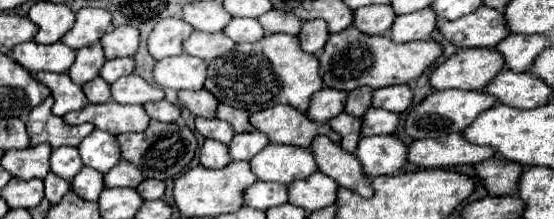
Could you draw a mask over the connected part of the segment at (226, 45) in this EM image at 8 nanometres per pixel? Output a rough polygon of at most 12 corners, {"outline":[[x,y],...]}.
{"outline":[[193,32],[185,54],[213,60],[235,46],[225,34]]}

